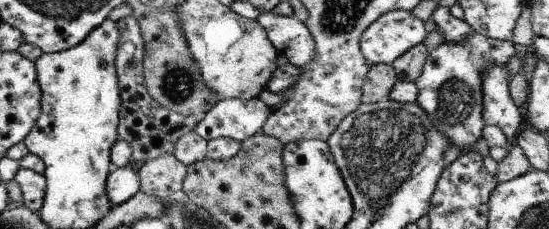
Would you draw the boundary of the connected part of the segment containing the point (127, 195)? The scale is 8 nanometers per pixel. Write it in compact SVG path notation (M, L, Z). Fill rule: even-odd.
M130 166L112 168L106 180L106 195L112 205L127 202L140 191L137 169Z

